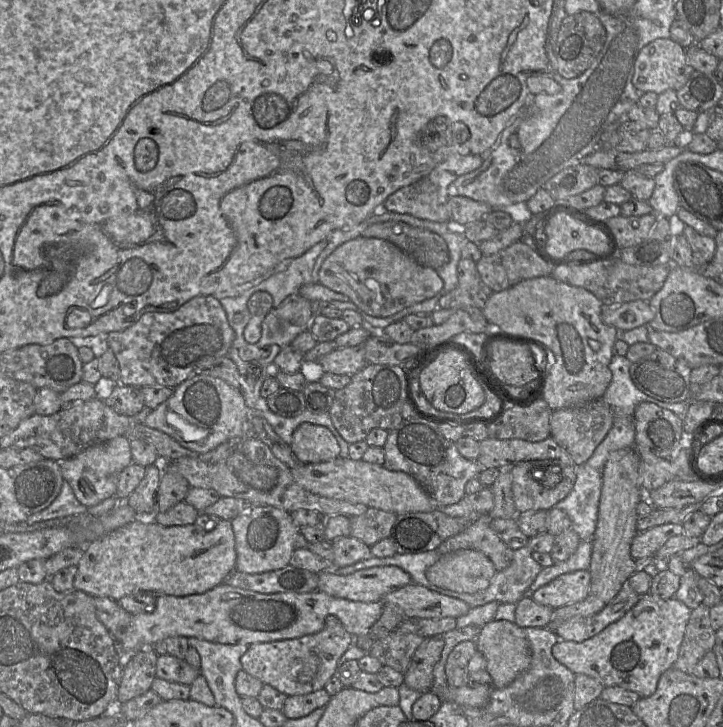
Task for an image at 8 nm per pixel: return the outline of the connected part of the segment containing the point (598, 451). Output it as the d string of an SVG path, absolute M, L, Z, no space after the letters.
M613 355L609 363L609 369L612 372L612 379L605 390L602 399L606 402L614 413L613 426L606 435L605 439L597 446L592 456L587 460L586 464L596 470L602 471L609 455L616 450L634 448L635 427L634 427L634 413L636 406L641 402L652 402L662 408L671 410L679 416L683 416L690 404L688 402L667 403L650 397L639 390L633 383L629 370L631 362L626 356Z

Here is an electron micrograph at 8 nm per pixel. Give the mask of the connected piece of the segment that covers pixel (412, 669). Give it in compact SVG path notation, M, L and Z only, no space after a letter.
M442 636L426 638L413 654L404 673L404 684L425 693L431 689L433 671L441 658L445 642Z

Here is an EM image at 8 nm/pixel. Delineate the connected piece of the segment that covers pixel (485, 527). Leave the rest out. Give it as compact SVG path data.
M488 513L479 515L462 532L442 542L436 550L442 556L463 549L481 551L493 562L497 572L504 570L511 564L514 550L492 530L492 520Z

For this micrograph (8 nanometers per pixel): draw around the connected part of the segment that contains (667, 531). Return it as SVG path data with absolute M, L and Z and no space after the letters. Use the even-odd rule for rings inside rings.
M666 523L638 532L630 546L630 554L635 561L651 560L668 539L683 534L680 523Z

